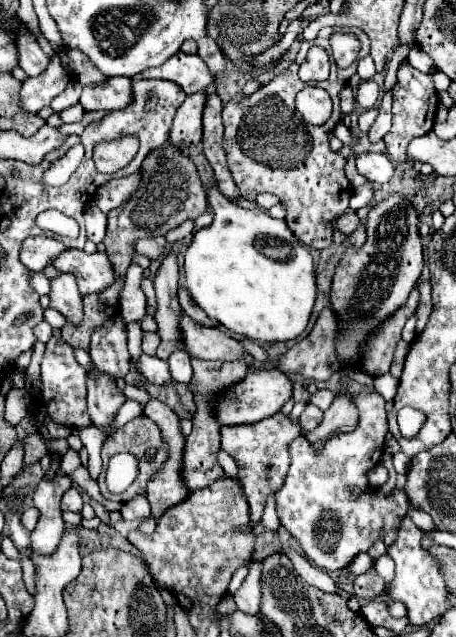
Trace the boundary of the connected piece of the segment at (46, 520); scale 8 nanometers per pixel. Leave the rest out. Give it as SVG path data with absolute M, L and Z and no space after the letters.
M57 474L53 480L39 482L33 494L33 504L41 512L41 518L31 532L31 548L39 554L55 552L61 534L65 530L65 522L61 511L61 496L67 488L73 486L71 476Z

